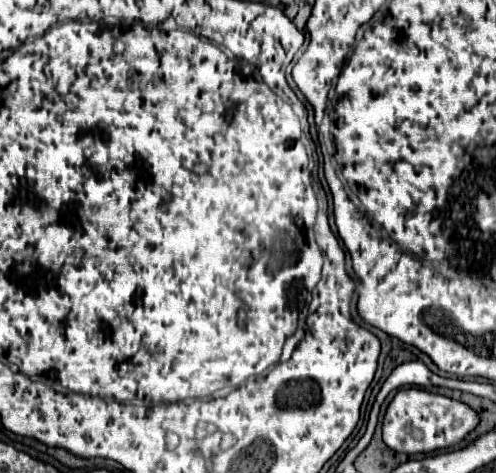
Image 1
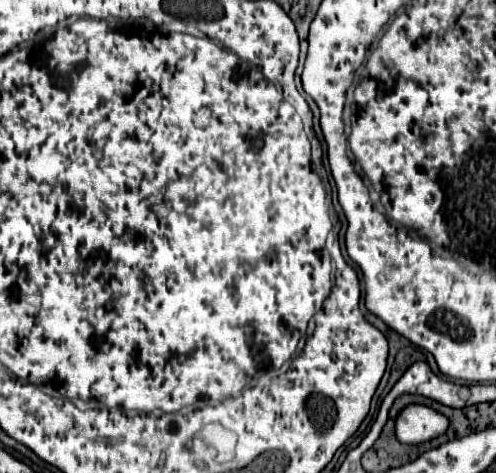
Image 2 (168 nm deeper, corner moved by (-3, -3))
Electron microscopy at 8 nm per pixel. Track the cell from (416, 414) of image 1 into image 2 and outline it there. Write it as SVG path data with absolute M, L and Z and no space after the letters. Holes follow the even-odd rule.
M407 404L395 420L395 436L401 444L423 444L449 430L449 418L425 404Z

